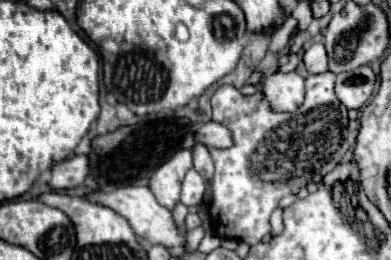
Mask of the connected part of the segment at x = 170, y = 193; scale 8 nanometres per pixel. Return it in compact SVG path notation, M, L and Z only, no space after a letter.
M180 150L150 176L148 188L154 192L158 204L162 204L166 210L172 212L174 206L180 202L182 176L190 168L192 168L192 152Z

